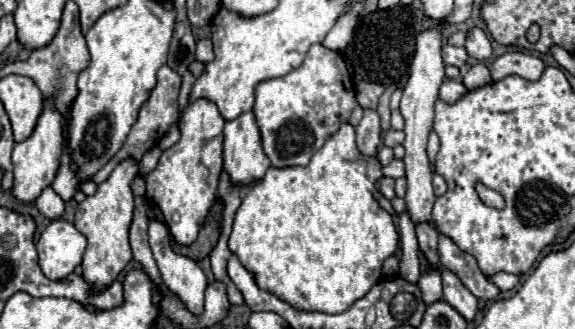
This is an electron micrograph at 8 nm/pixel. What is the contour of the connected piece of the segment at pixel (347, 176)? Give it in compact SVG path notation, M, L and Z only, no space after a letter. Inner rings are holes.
M342 123L324 147L312 155L306 167L270 167L266 171L266 175L242 199L234 217L228 247L238 255L240 263L248 271L256 273L260 287L272 291L296 309L340 313L380 281L384 259L398 247L394 219L390 213L382 211L372 191L376 189L376 181L382 177L398 179L403 176L405 166L398 159L384 167L376 157L364 157L354 143L354 127L350 123Z

